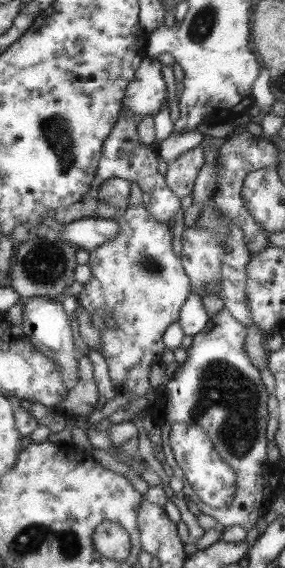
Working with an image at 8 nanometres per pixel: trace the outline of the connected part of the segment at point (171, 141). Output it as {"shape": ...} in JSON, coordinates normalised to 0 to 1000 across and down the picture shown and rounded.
{"shape":[[[712,229],[600,232],[579,246],[540,248],[537,259],[547,262],[554,280],[593,289],[593,285],[628,276],[639,268],[698,259],[716,238]]]}

